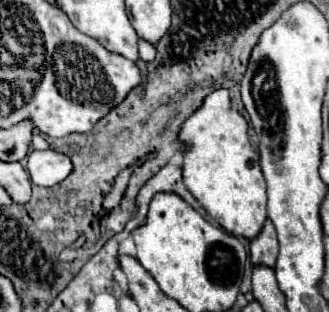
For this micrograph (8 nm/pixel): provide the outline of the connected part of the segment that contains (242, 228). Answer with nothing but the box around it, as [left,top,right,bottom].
[178,88,266,240]

